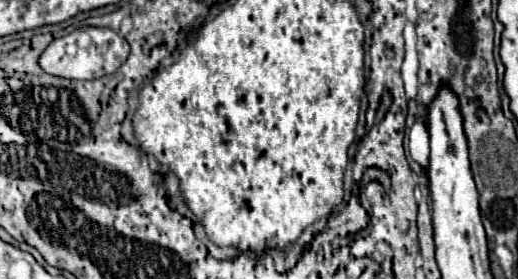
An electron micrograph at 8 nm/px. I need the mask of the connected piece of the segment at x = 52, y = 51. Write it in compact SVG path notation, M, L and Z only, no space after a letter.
M80 28L68 36L54 38L38 58L44 72L68 80L94 80L116 72L128 58L130 46L124 36L110 28Z

